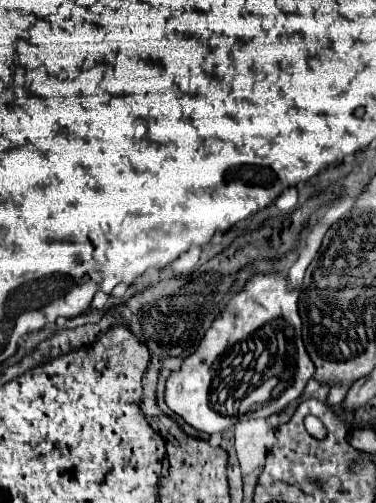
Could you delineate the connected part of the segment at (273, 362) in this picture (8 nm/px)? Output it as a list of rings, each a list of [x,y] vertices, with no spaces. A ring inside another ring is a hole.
[[[257,275],[229,301],[229,307],[215,319],[197,351],[189,355],[179,371],[173,371],[165,385],[169,409],[189,425],[205,433],[221,433],[245,417],[269,417],[291,401],[299,399],[303,387],[315,373],[301,339],[301,317],[297,311],[297,289],[289,289],[285,277]],[[267,379],[277,379],[267,403],[245,401],[249,393]]]

